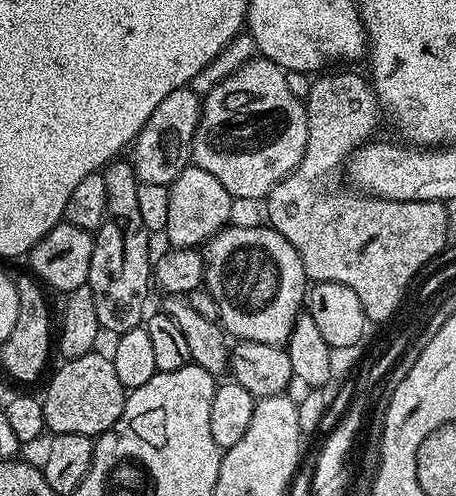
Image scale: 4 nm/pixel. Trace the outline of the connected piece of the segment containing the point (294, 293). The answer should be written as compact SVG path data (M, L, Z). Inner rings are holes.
M227 225L221 231L217 231L204 247L204 287L205 290L212 293L212 297L218 306L218 319L221 326L235 340L247 339L248 341L260 341L268 345L276 345L281 347L290 339L290 334L294 328L294 321L298 318L304 307L304 296L308 291L308 280L304 273L304 265L300 261L300 257L296 253L296 249L292 249L292 245L288 245L288 241L284 237L280 237L280 233L276 233L274 228L269 225L263 227L234 227L235 225Z

